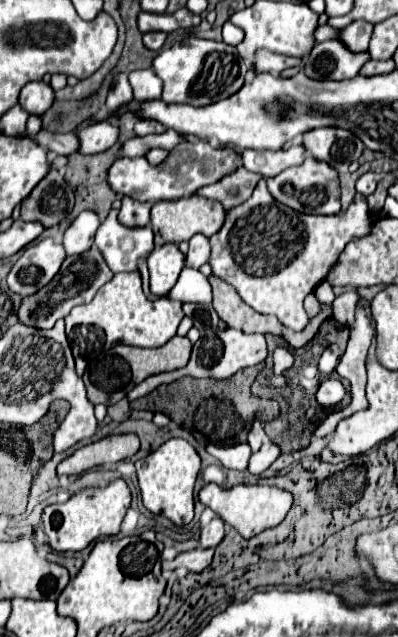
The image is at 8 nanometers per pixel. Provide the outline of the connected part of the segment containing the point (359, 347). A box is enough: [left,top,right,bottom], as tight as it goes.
[313,304,373,438]

